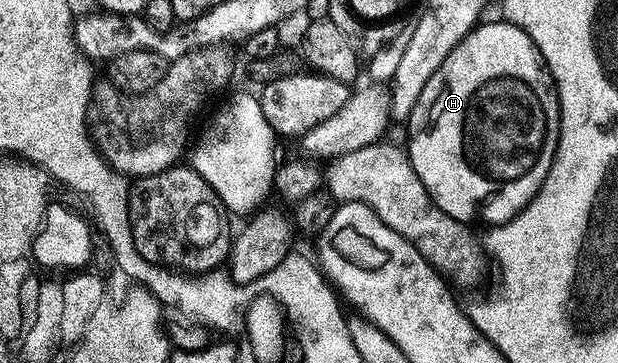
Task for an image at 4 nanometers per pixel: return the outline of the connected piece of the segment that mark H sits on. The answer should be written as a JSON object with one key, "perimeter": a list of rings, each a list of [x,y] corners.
{"perimeter":[[[505,20],[485,22],[475,26],[466,35],[466,39],[446,57],[444,64],[428,80],[428,84],[424,84],[408,119],[408,125],[410,125],[408,153],[416,176],[420,176],[424,188],[439,208],[448,212],[448,216],[467,224],[473,223],[474,210],[479,210],[483,220],[490,222],[489,224],[509,222],[511,218],[517,216],[534,199],[536,192],[544,184],[544,176],[548,176],[548,168],[552,164],[558,147],[558,95],[554,88],[554,79],[550,77],[550,71],[546,69],[546,63],[542,61],[542,53],[527,36],[526,31],[521,30],[514,23]]]}

